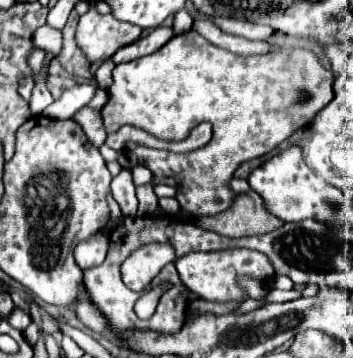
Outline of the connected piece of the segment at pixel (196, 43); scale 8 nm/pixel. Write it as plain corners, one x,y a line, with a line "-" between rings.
190,29
190,31
186,31
186,33
180,33
180,35
174,35
160,51
156,51
156,53
144,57
144,59
136,59
136,61
128,61
128,63
116,65
116,67
114,67
114,83
112,83
110,89
108,89
108,103
106,103
104,109
102,109
102,119
104,119
104,127
106,127
108,133
120,129
122,125
134,125
134,127
140,127
140,129
148,131
150,135
156,135
158,139
176,139
176,141
180,141
180,139
186,139
186,137
188,137
188,133
192,131
192,127
196,127
196,125
200,125
200,123
204,123
204,121
212,123
212,129
214,129
214,137
212,137
212,141
210,141
204,149
194,151
194,153
184,155
184,157
182,157
182,155
172,155
172,153
166,153
166,151
152,151
152,149
144,149
144,147
132,147
132,149
130,149
132,153
137,155
138,163
140,165
146,165
146,167
156,175
154,183
136,189
136,195
138,195
138,213
136,213
136,217
144,217
144,215
152,215
152,213
154,213
154,203
156,203
156,201
154,201
154,191
152,191
152,187
158,184
167,184
174,187
176,189
176,199
178,203
180,203
182,211
190,213
192,217
216,215
216,213
228,209
228,207
232,205
232,199
236,199
236,195
238,195
238,193
234,193
234,191
228,187
228,181
232,179
232,175
234,175
234,171
238,169
238,165
244,163
244,161
250,161
250,159
256,159
256,157
262,157
262,155
270,153
270,151
276,149
284,139
288,139
296,129
306,127
306,125
314,119
314,115
332,101
332,95
334,95
332,83
334,83
334,75
332,75
328,69
322,67
322,63
320,63
320,59
316,57
316,53
314,53
312,49
308,49
308,47
300,47
300,45
272,45
272,51
270,51
270,53
246,57
246,55
236,55
236,53
232,53
232,51
224,51
222,47
216,47
216,45
208,43
208,41
206,41
198,31
194,31
194,29

